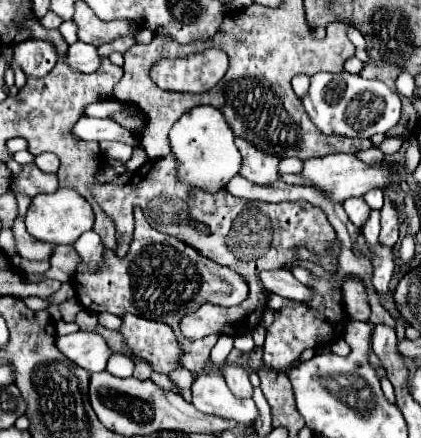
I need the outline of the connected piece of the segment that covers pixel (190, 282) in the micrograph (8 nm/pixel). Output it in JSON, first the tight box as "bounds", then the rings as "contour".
{"bounds":[74,210,248,372],"contour":[[[134,210],[134,238],[130,242],[130,250],[124,258],[114,256],[112,250],[104,252],[104,268],[96,274],[74,274],[74,290],[80,304],[96,314],[108,310],[116,316],[124,316],[124,312],[132,312],[136,316],[144,316],[148,320],[166,322],[176,332],[180,346],[184,348],[182,364],[190,372],[200,372],[206,368],[210,350],[214,348],[221,333],[212,334],[199,340],[188,340],[182,336],[178,328],[178,318],[196,312],[202,304],[228,304],[242,302],[248,296],[248,284],[236,272],[214,264],[204,258],[200,252],[190,248],[188,244],[170,238],[168,234],[160,234],[154,230],[144,218],[142,210]]]}

